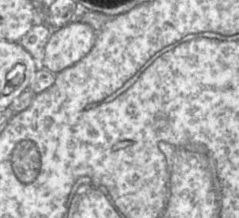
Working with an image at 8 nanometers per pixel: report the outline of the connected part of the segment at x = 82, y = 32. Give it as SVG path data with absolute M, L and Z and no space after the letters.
M73 22L52 32L40 64L54 74L82 60L92 50L97 37L89 24Z

